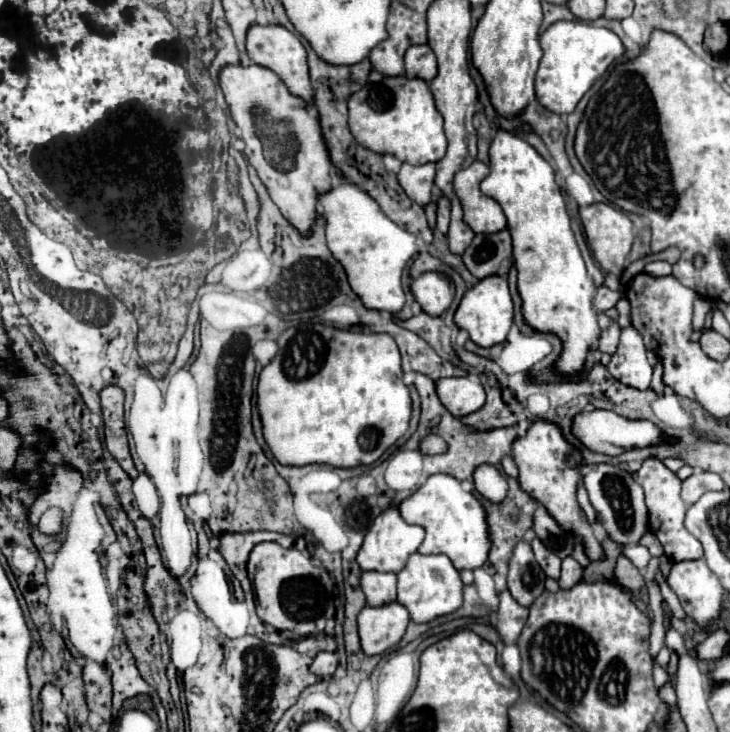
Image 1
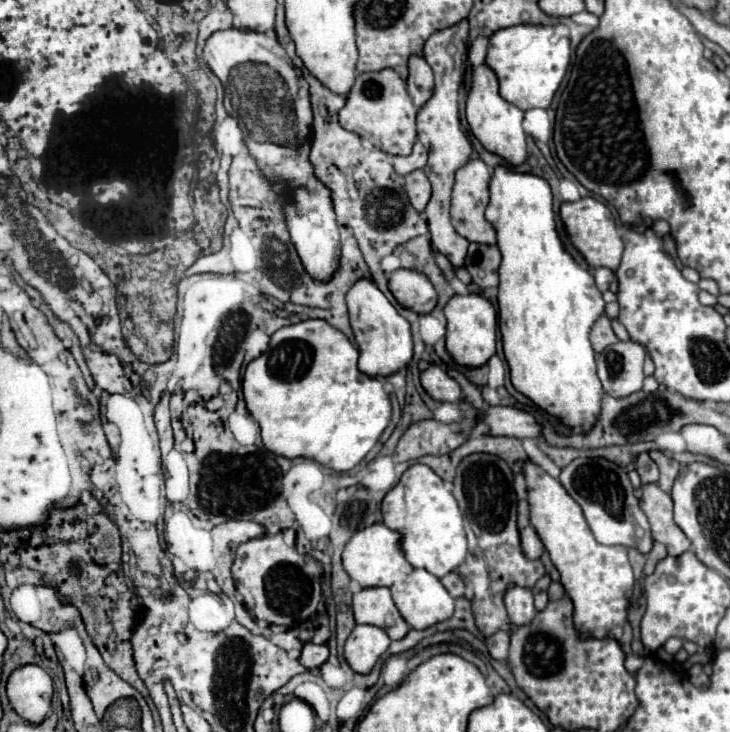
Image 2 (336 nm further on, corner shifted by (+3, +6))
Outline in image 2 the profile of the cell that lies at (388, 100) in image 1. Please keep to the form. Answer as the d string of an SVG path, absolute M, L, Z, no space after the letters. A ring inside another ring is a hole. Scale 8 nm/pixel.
M384 68L380 72L356 76L354 86L346 96L346 106L340 110L340 124L350 132L368 138L382 152L408 156L416 142L416 112L406 82L392 68Z

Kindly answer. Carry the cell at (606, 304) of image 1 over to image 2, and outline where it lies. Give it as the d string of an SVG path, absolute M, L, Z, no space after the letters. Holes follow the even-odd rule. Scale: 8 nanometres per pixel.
M596 268L594 272L594 280L596 280L596 286L600 292L606 292L610 288L610 282L614 280L614 272L610 268Z

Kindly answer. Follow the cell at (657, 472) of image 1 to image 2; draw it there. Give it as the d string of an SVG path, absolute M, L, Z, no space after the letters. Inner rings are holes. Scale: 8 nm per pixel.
M648 484L642 488L640 508L646 514L652 530L652 538L662 542L670 556L680 556L690 548L690 540L672 520L672 498L662 492L656 484Z

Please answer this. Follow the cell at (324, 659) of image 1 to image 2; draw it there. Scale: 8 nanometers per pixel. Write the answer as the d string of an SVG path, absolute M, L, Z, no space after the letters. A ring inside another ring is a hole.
M312 642L304 644L302 654L300 654L300 664L304 668L308 668L308 670L320 668L326 660L328 660L328 646L326 644L322 644L322 646L316 646Z

